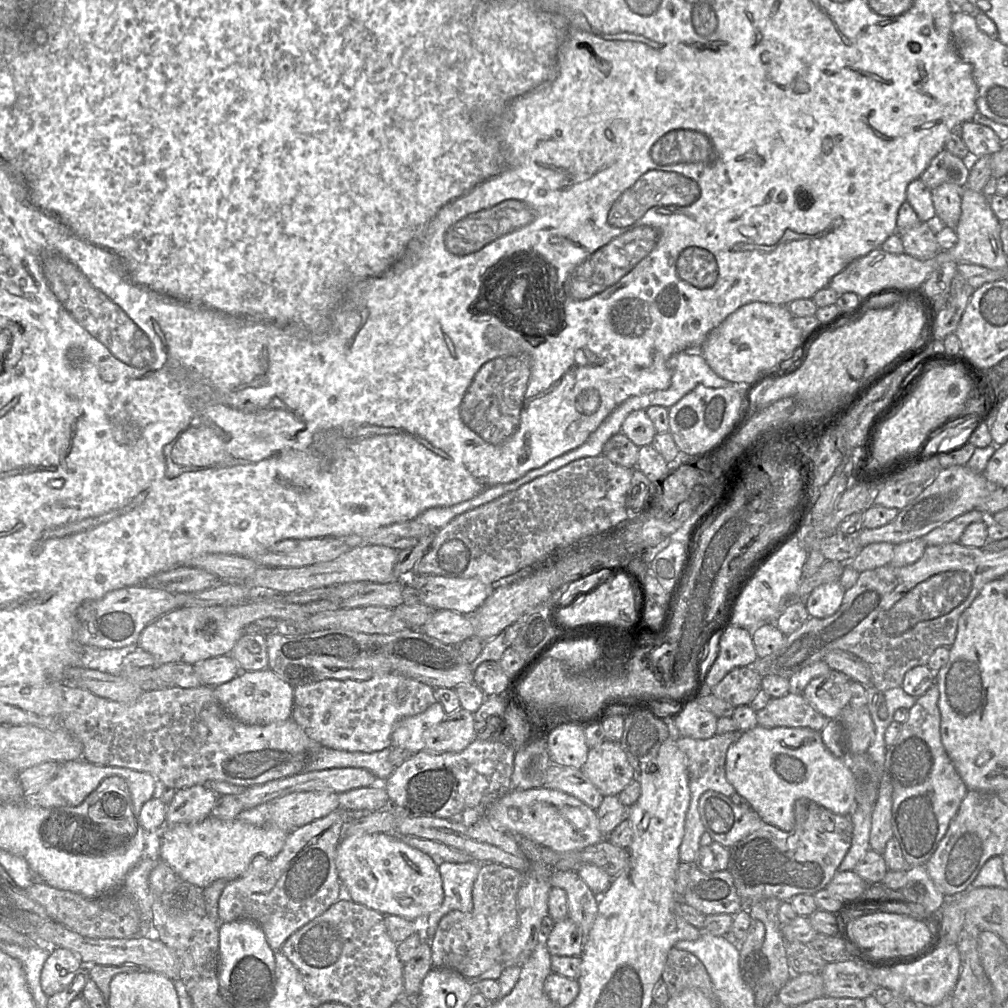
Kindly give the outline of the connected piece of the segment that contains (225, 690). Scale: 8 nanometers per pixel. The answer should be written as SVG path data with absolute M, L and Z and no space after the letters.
M269 668L261 671L240 671L231 681L213 688L220 705L235 719L249 725L267 725L291 718L293 687Z

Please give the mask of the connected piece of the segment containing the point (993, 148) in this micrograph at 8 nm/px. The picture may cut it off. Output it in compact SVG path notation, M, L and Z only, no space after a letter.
M967 121L958 128L958 131L969 150L971 159L992 155L1001 148L1002 142L995 132L983 124Z

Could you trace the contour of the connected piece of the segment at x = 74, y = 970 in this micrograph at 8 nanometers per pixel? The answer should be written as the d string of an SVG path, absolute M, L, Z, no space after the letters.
M54 948L44 964L41 973L41 985L43 991L48 997L62 992L74 981L75 977L85 971L86 965L81 961L79 956L66 948Z

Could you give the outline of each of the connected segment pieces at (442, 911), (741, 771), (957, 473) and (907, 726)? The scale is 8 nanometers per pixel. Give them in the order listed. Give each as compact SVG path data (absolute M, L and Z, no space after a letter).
M469 861L464 863L442 862L438 865L442 879L444 898L441 905L420 921L421 933L430 942L435 935L439 921L447 913L458 910L471 912L473 909L472 890L480 867L484 863Z
M758 725L743 732L727 750L725 771L728 782L748 801L763 822L785 832L795 827L795 805L798 800L815 802L838 815L849 815L855 809L855 784L848 758L835 757L824 745L821 733L810 728L766 728Z
M955 465L955 466L951 466L948 468L943 468L941 470L939 470L939 472L935 476L935 478L925 486L924 490L922 491L922 493L920 495L918 495L915 499L913 499L911 502L909 502L903 509L899 510L899 512L898 512L897 516L894 518L894 520L892 520L891 522L887 523L886 525L878 527L878 528L873 528L873 529L862 528L857 534L858 542L861 545L861 547L865 547L869 544L879 543L879 542L888 542L888 543L891 543L893 545L897 545L897 544L900 544L900 543L905 542L905 541L910 541L910 540L914 540L917 538L922 538L923 536L925 536L929 532L931 532L933 529L955 519L956 517L958 517L962 514L965 514L969 511L972 511L972 510L978 508L979 504L981 503L981 500L983 498L986 498L987 496L989 496L989 494L995 488L1004 488L1004 487L998 487L998 486L993 485L992 483L990 483L985 478L985 476L983 474L979 474L979 473L972 471L967 465Z
M934 683L909 709L908 719L902 724L901 732L894 743L887 747L885 755L884 771L888 774L893 787L893 836L899 842L908 867L924 865L928 861L968 791L941 743L938 700L939 687Z

